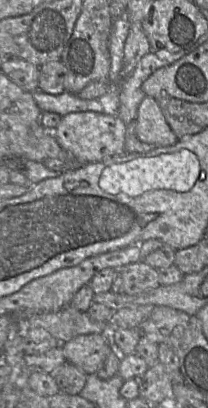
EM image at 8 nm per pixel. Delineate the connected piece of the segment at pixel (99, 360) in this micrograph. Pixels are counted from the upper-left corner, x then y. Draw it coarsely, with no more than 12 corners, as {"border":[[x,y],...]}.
{"border":[[103,334],[61,344],[66,361],[86,375],[102,366],[111,345]]}

